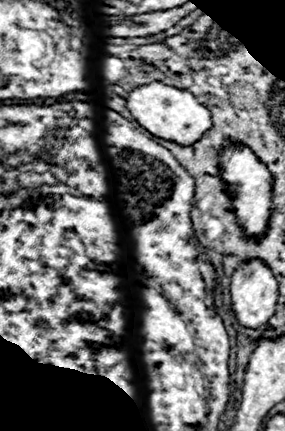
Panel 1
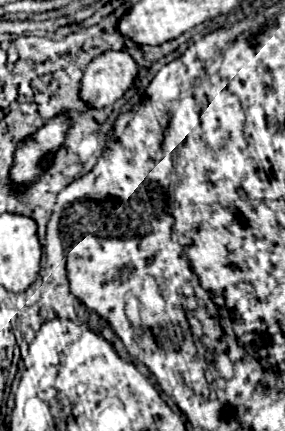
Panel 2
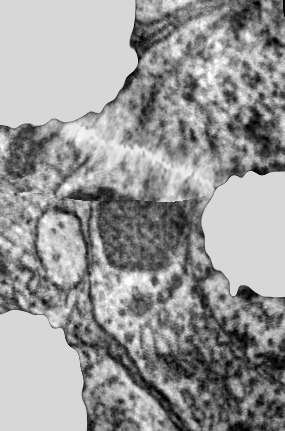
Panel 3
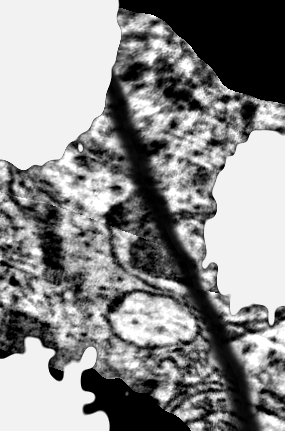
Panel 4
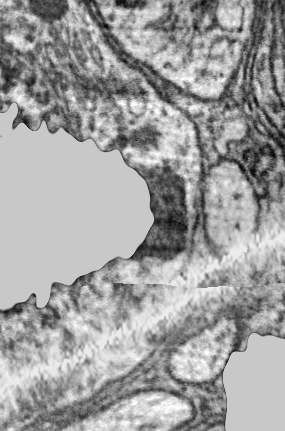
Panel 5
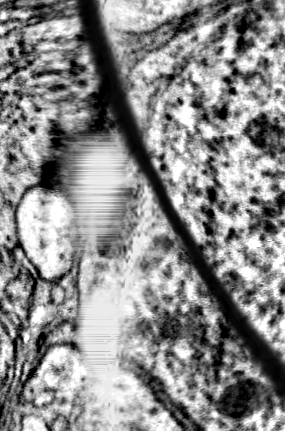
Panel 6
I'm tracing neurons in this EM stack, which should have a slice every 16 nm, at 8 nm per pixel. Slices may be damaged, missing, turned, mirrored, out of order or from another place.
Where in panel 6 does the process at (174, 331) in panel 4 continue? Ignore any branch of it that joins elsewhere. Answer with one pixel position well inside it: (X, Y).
(46, 224)

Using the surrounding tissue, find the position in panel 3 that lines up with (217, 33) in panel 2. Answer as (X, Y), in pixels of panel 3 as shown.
(199, 19)

